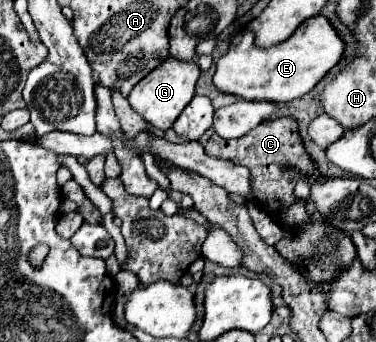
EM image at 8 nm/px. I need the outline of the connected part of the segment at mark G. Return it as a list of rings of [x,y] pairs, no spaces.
[[[168,57],[154,71],[150,71],[150,75],[146,75],[146,79],[142,79],[142,83],[138,83],[138,87],[134,87],[134,91],[130,91],[128,101],[146,121],[150,121],[154,127],[166,131],[178,119],[182,109],[192,101],[194,87],[196,87],[200,73],[202,71],[196,61],[180,61],[180,59]]]

